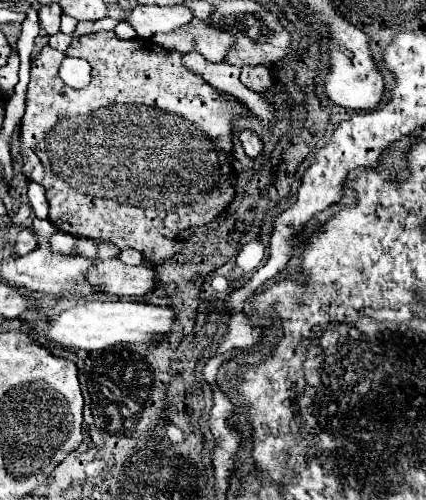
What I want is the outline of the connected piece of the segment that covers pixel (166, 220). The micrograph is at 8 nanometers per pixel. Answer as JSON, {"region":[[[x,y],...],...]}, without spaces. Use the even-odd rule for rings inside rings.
{"region":[[[99,31],[99,33],[89,33],[83,37],[77,37],[71,41],[69,49],[65,53],[45,45],[41,53],[31,61],[31,81],[27,89],[27,109],[21,119],[21,159],[23,159],[23,175],[29,181],[35,181],[45,187],[47,191],[47,201],[49,201],[49,219],[57,229],[63,229],[65,233],[77,235],[77,237],[89,237],[89,239],[103,239],[115,243],[119,249],[133,247],[137,249],[145,259],[149,261],[165,261],[175,253],[175,235],[181,229],[193,227],[193,225],[205,225],[213,217],[217,217],[233,199],[233,183],[231,183],[231,121],[237,115],[245,115],[247,109],[237,103],[235,97],[225,95],[211,85],[207,85],[201,77],[197,77],[193,71],[185,69],[181,65],[181,53],[167,53],[167,49],[155,45],[149,39],[131,39],[123,41],[117,39],[113,31]],[[63,57],[81,57],[89,61],[93,67],[91,71],[91,83],[89,87],[77,91],[69,89],[57,75],[61,59]]]}

